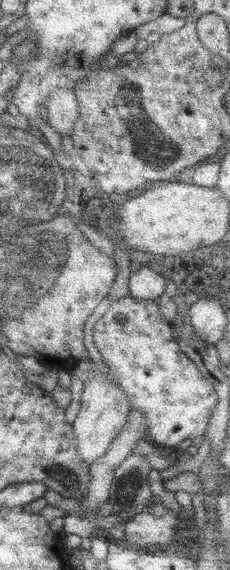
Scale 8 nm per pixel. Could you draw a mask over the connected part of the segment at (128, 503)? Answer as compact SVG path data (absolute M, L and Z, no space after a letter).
M129 453L114 469L107 501L112 505L114 516L120 520L130 520L142 512L153 498L147 486L148 472L151 466L139 453Z

